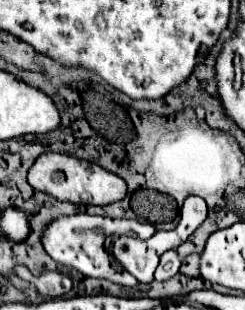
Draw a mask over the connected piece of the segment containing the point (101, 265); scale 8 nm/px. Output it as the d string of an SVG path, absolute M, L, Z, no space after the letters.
M74 214L74 216L60 216L58 220L52 220L48 228L44 228L42 234L42 246L54 258L58 264L80 270L80 274L90 278L104 278L122 286L136 286L136 278L122 270L118 260L106 250L106 236L118 238L118 236L134 236L140 240L146 240L154 234L154 226L150 222L138 222L138 220L126 220L126 218L104 218L104 216L90 216L90 214Z

